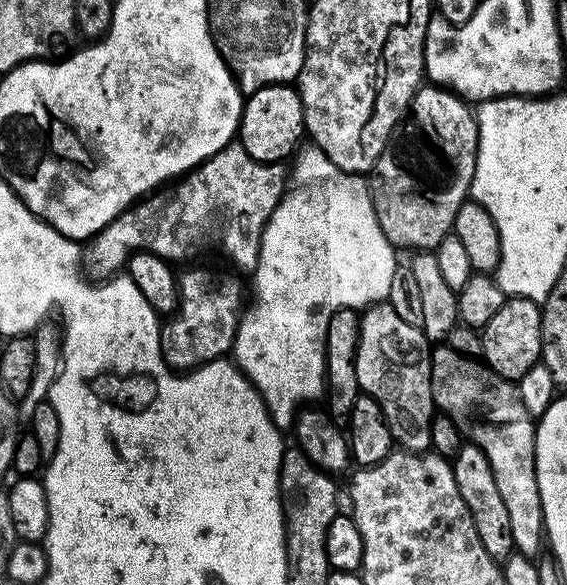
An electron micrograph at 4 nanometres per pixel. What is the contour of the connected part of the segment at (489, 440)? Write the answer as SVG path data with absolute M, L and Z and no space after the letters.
M437 347L431 356L434 406L453 420L462 434L483 451L506 507L513 548L523 557L536 558L542 552L545 533L545 516L537 482L537 435L534 418L524 409L518 386L505 381L484 364L459 355L454 349Z

